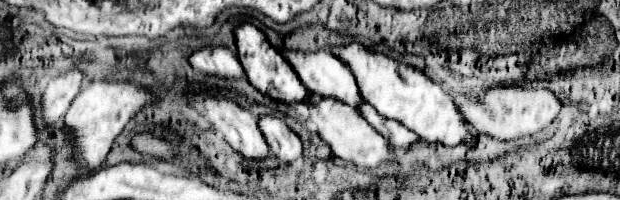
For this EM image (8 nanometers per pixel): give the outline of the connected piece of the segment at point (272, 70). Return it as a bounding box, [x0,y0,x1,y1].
[235,24,311,104]

